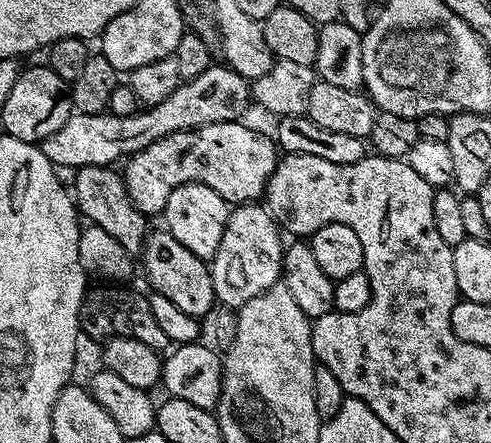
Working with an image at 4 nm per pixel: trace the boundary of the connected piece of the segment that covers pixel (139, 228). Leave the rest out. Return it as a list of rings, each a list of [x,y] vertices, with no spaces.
[[[86,165],[78,170],[76,183],[72,188],[75,206],[89,224],[100,227],[116,239],[124,251],[131,255],[141,254],[142,246],[146,244],[148,228],[147,214],[141,213],[126,190],[126,178],[117,168],[108,165]]]

